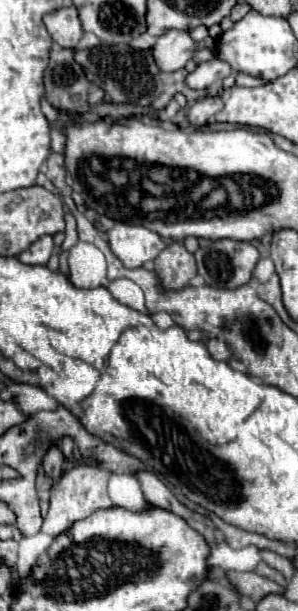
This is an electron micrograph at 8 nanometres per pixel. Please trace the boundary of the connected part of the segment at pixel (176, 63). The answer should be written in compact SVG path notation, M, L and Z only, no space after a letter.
M170 29L156 39L152 55L162 71L178 71L192 59L194 49L198 47L200 43L196 43L188 31Z

